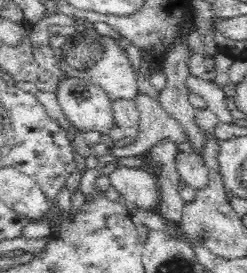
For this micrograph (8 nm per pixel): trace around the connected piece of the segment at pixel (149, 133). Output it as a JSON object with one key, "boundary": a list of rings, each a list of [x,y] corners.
{"boundary":[[[138,93],[133,99],[141,117],[136,140],[123,148],[108,149],[110,156],[118,159],[124,156],[143,156],[160,141],[168,139],[178,145],[179,142],[187,140],[181,124],[162,109],[156,98]]]}

